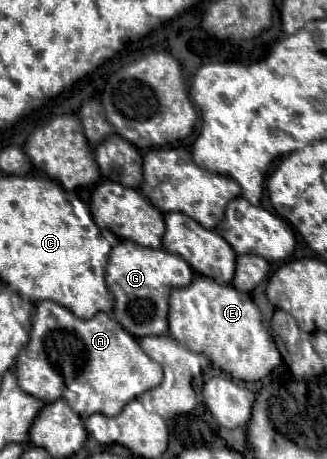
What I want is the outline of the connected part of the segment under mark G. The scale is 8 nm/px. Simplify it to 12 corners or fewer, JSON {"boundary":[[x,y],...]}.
{"boundary":[[112,247],[106,285],[134,337],[168,333],[168,297],[192,281],[174,253]]}

